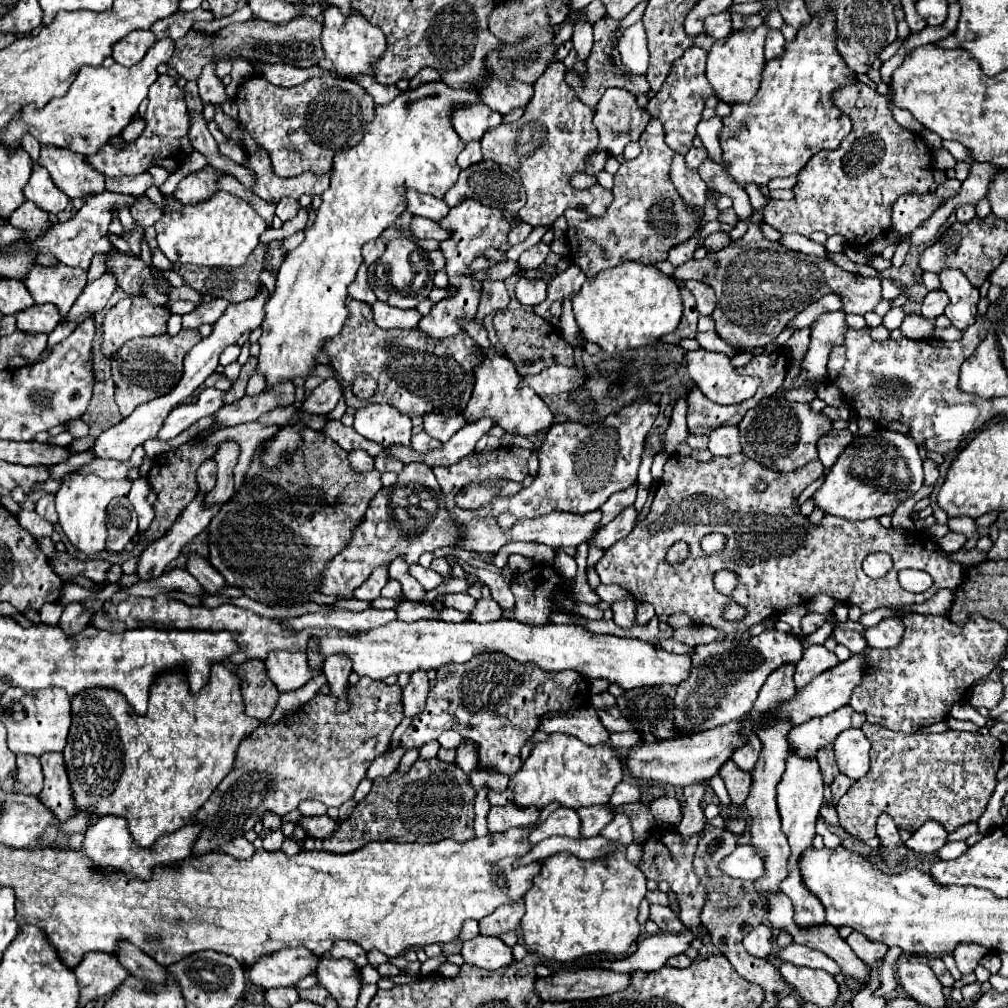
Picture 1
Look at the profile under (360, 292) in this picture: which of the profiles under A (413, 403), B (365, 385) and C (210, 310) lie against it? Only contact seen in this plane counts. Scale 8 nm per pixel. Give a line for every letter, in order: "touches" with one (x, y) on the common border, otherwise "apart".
A: touches (359, 300)
B: apart
C: apart

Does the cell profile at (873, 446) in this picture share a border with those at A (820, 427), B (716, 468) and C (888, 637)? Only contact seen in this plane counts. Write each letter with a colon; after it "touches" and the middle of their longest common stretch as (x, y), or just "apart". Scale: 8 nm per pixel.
A: apart
B: touches (850, 520)
C: apart

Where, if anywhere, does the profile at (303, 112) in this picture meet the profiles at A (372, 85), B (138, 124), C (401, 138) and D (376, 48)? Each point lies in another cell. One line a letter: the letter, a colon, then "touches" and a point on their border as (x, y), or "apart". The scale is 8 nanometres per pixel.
A: touches (364, 89)
B: apart
C: touches (358, 142)
D: touches (344, 76)

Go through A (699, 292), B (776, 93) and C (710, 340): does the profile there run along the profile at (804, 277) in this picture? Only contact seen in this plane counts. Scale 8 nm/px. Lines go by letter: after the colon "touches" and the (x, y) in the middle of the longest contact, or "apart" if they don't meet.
A: touches (709, 286)
B: touches (734, 178)
C: touches (727, 341)

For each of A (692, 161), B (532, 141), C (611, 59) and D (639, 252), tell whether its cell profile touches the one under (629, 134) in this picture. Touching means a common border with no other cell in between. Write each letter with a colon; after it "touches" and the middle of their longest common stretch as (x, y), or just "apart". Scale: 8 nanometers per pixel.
A: apart
B: touches (598, 135)
C: touches (614, 87)
D: touches (644, 130)

